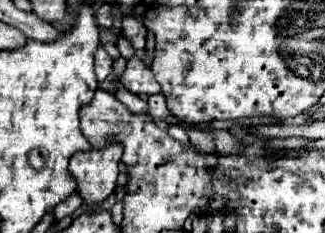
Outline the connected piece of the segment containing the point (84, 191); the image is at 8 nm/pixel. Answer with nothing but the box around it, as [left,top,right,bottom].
[69,142,123,204]

